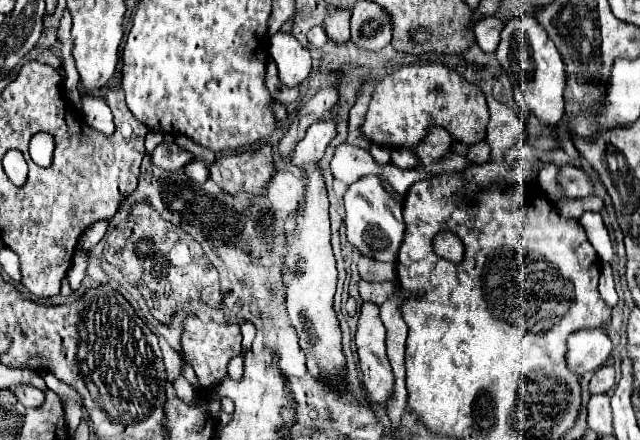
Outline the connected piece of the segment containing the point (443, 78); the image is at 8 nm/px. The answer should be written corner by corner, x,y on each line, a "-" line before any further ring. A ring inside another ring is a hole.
438,63
402,67
376,85
360,133
372,143
398,149
402,145
416,145
426,135
424,129
428,125
446,127
448,133
462,143
480,143
486,137
488,125
488,105
482,89

